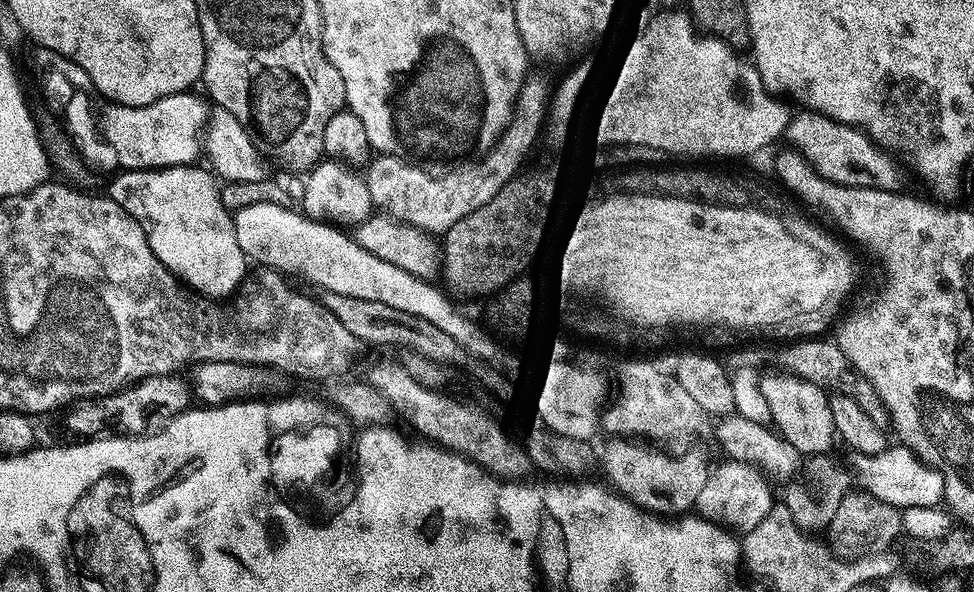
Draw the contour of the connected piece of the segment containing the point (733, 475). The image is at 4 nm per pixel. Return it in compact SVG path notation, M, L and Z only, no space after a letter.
M724 460L720 466L714 466L709 471L694 508L704 520L745 534L756 528L771 511L774 498L770 487L769 479L755 466L736 460Z

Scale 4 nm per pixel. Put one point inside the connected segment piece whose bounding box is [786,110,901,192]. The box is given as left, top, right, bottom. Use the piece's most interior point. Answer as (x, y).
(844, 155)

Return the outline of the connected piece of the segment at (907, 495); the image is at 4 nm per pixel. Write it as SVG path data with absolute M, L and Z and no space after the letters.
M889 446L874 456L856 453L856 460L846 460L846 464L856 464L856 468L860 468L859 487L863 491L895 508L938 508L945 503L941 469L924 464L910 449L903 446Z

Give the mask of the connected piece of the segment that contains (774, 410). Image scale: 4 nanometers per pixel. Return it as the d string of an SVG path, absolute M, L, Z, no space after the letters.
M773 373L763 377L760 388L769 406L771 423L780 436L795 446L796 450L805 457L827 455L838 438L832 417L832 401L829 393L814 386L813 383L788 373Z

